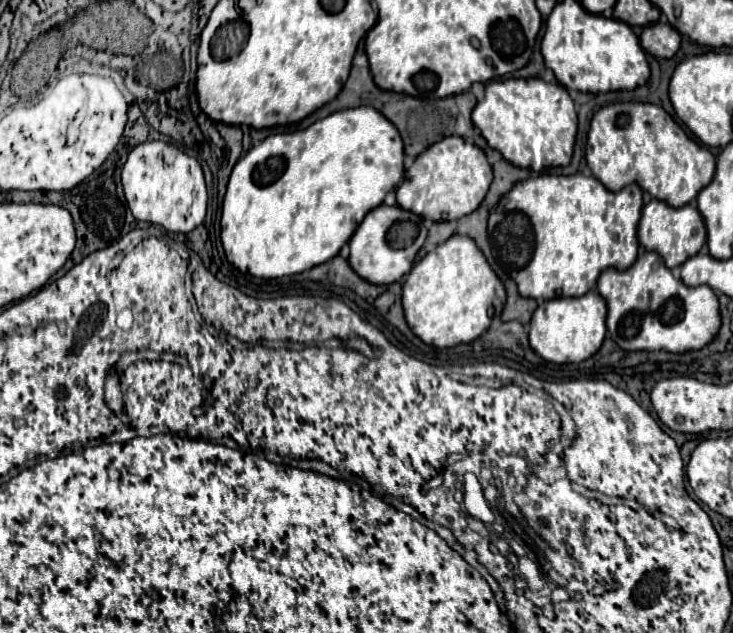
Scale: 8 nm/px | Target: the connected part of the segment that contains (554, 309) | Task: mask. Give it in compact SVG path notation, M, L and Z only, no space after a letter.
M590 291L582 297L542 301L532 315L530 347L550 363L580 363L592 357L606 335L606 301L600 293Z

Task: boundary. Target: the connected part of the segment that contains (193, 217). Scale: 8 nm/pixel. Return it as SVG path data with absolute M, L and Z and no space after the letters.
M150 141L136 145L122 169L122 185L128 207L138 221L162 225L168 231L190 233L206 215L208 193L198 161L170 143Z

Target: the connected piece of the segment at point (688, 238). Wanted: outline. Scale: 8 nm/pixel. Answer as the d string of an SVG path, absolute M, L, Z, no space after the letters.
M652 199L642 209L642 219L638 225L638 239L640 239L642 247L662 255L666 267L674 269L674 267L682 265L684 259L696 255L706 245L706 225L704 225L700 211L692 205L684 205L684 207L676 209L664 201Z

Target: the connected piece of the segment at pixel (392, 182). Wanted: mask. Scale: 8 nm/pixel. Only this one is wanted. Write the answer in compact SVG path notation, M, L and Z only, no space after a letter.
M374 107L336 111L306 129L270 135L252 147L232 169L220 221L226 257L240 271L264 279L278 279L322 265L338 255L364 215L382 205L386 193L398 187L402 175L404 143L400 131Z

